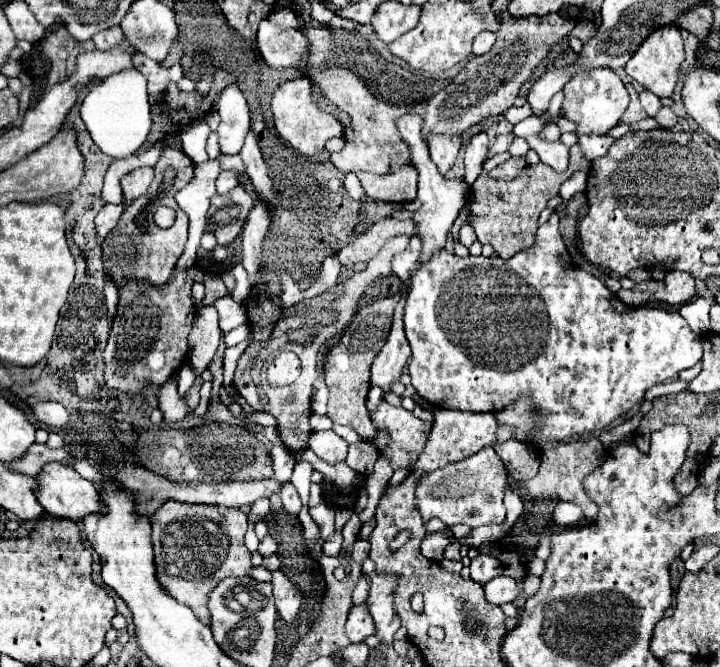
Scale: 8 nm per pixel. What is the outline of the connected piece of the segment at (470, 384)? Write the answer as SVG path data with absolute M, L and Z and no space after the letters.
M552 212L548 222L538 228L538 238L534 248L528 248L524 252L518 252L510 260L504 260L500 256L466 256L460 258L456 254L448 254L446 248L442 252L434 252L430 260L420 260L420 250L422 250L422 240L416 236L410 238L408 248L402 254L394 256L394 274L408 282L408 296L404 304L404 332L408 338L408 344L412 348L412 358L408 364L408 372L412 378L412 386L416 392L428 400L428 404L434 404L438 408L448 408L448 410L468 410L468 412L498 412L506 408L510 402L514 402L520 396L530 396L538 404L538 412L534 420L542 426L536 432L536 438L532 444L540 446L546 444L548 440L562 440L568 436L582 436L582 434L592 434L602 428L606 428L610 422L614 422L618 416L626 414L630 408L640 404L644 400L644 394L666 380L672 380L678 376L678 372L694 366L702 358L702 338L690 330L686 320L678 312L670 312L664 308L654 308L654 306L626 306L620 302L598 278L592 274L570 266L566 260L566 246L562 242L560 230L558 230L558 214Z

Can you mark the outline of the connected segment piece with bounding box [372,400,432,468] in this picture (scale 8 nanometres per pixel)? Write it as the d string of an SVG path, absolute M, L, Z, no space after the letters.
M386 400L378 404L372 422L376 428L390 432L390 444L382 450L382 456L386 456L394 468L410 468L416 462L432 428L430 422L418 420L414 414L404 408L394 408Z

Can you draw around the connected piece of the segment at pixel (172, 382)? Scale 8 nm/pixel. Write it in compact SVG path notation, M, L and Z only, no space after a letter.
M172 374L168 378L168 382L164 382L158 388L156 398L158 398L158 408L160 408L166 424L176 424L186 418L188 404L186 404L186 396L180 396L180 392L178 392L176 374Z

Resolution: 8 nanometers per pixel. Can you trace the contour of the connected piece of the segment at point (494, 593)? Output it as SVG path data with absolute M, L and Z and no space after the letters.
M498 576L494 580L490 580L486 586L486 600L490 604L506 604L506 602L514 602L520 596L520 588L518 582L514 578L508 576Z

